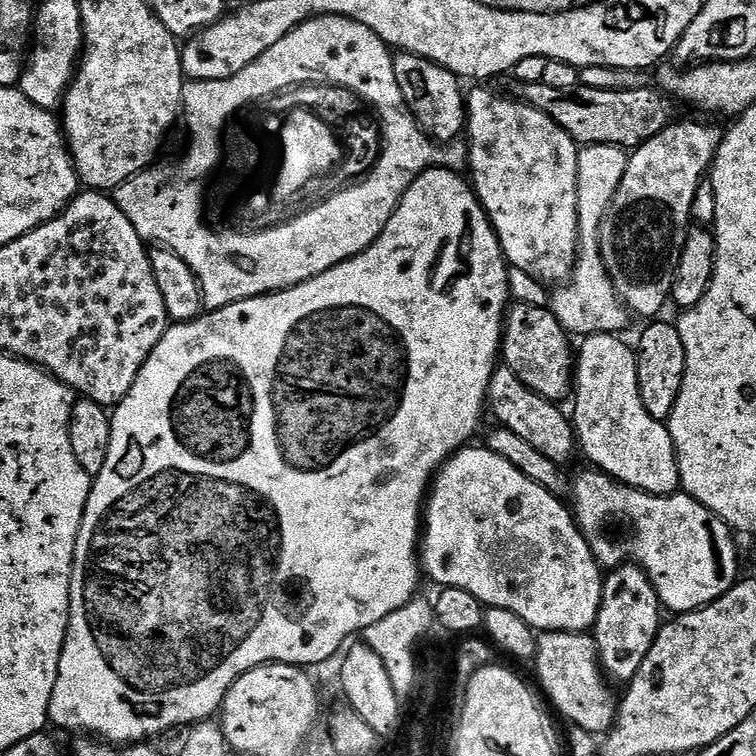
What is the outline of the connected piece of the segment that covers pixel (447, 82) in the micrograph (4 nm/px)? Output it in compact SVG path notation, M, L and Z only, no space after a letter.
M409 52L393 55L392 65L394 78L398 78L398 90L402 90L404 105L412 113L421 130L431 140L441 145L459 141L465 131L468 115L466 88L460 85L463 84L461 77L426 58Z

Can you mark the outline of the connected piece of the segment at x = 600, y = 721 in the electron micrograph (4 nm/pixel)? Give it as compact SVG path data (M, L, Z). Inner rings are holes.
M545 632L539 637L536 658L534 661L536 676L540 679L540 684L544 687L546 695L552 699L552 704L569 720L572 724L577 724L578 729L593 734L607 733L616 720L618 711L618 696L615 696L608 687L609 681L606 679L600 661L596 654L596 641L591 635L578 632Z

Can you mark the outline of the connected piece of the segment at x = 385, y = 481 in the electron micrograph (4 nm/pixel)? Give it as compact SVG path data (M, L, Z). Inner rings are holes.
M437 166L437 167L434 167L434 168L427 168L427 169L426 169L426 170L425 170L425 171L424 171L424 172L423 172L423 174L422 174L422 175L420 175L420 177L418 177L418 178L417 178L417 179L416 179L416 181L415 181L415 182L414 182L414 183L413 183L413 184L412 184L412 185L411 185L411 186L410 186L410 190L406 190L406 194L405 194L405 195L404 195L404 196L403 196L403 197L402 197L402 198L401 198L401 199L400 199L400 201L399 201L399 202L398 202L398 206L397 206L397 207L396 207L396 209L395 209L395 210L394 210L394 214L393 214L393 215L392 215L392 217L391 217L391 218L390 218L390 222L386 222L386 226L385 226L385 227L384 227L384 229L383 229L383 230L382 230L382 234L381 234L381 235L380 235L380 237L378 237L378 238L377 238L377 239L376 239L376 240L375 240L375 241L374 241L374 243L372 243L372 245L370 245L370 246L369 246L369 248L368 248L368 249L367 249L367 250L366 250L366 251L364 251L364 252L363 252L363 253L362 253L362 254L358 254L358 255L357 255L357 256L355 256L355 257L354 257L354 258L350 258L350 259L349 259L349 260L344 260L344 261L342 261L342 263L340 263L340 264L339 264L339 265L338 265L338 266L334 266L334 267L333 267L333 268L331 268L331 269L330 269L330 270L326 270L326 271L325 271L325 272L323 272L323 273L322 273L322 274L318 274L318 275L317 275L317 276L315 276L315 277L314 277L314 278L310 278L310 279L309 279L309 280L307 280L307 281L306 281L306 282L302 282L302 283L301 283L301 284L299 284L299 285L298 285L298 286L294 286L294 287L293 287L293 288L287 288L287 290L285 290L285 291L284 291L284 292L272 292L272 293L270 293L270 294L269 294L269 295L268 295L268 296L255 296L255 297L254 297L254 298L250 298L250 299L249 299L249 300L243 300L243 301L242 301L242 302L234 302L234 303L233 303L233 304L231 304L231 305L230 305L230 306L226 306L226 307L225 307L225 308L217 308L217 309L215 309L215 310L208 310L208 311L205 311L205 312L204 312L204 313L203 313L203 314L201 314L201 315L200 315L200 316L199 316L199 318L198 318L198 319L197 319L197 320L191 320L191 321L190 321L190 322L186 322L186 323L185 323L185 324L177 324L177 323L173 323L173 324L172 324L172 325L171 325L171 326L170 326L170 327L168 327L168 329L167 329L167 330L166 330L166 334L165 334L165 335L164 335L164 337L163 337L163 338L162 338L162 342L158 342L158 346L154 346L154 354L150 354L150 358L146 358L146 362L145 362L145 363L144 363L144 365L143 365L143 366L142 366L142 370L141 370L141 371L140 371L140 373L139 373L139 374L138 374L138 378L137 378L137 379L136 379L136 381L135 381L135 382L134 382L134 386L130 386L130 394L126 394L126 398L122 398L122 402L121 402L121 403L120 403L120 404L118 404L118 405L116 405L116 407L115 407L115 409L114 409L114 411L113 411L113 412L112 412L112 413L111 413L111 417L112 417L112 429L111 429L111 430L110 430L110 450L109 450L109 451L108 451L108 453L107 453L107 454L106 454L106 466L102 466L102 470L101 470L101 471L100 471L100 473L99 473L99 474L97 474L97 475L96 475L96 476L95 476L95 478L94 478L94 479L93 479L93 481L92 481L92 493L91 493L91 494L90 494L90 498L89 498L89 499L88 499L88 505L87 505L87 506L86 506L86 510L85 510L85 511L84 511L84 517L83 517L83 518L82 518L82 526L81 526L81 527L80 527L80 533L79 533L79 534L78 534L78 538L77 538L77 539L76 539L76 553L75 553L75 554L74 554L74 566L73 566L73 567L72 567L72 581L71 581L71 582L70 582L70 614L69 614L69 615L68 615L68 633L67 633L67 634L66 634L66 638L65 638L65 639L64 639L64 649L63 649L63 650L62 650L62 654L61 654L61 655L60 655L60 665L59 665L59 666L58 666L58 678L57 678L57 679L56 679L56 681L55 681L55 682L54 682L54 694L53 694L53 695L52 695L52 697L51 697L51 698L50 698L50 706L49 706L49 707L48 707L48 718L49 718L49 721L51 721L51 723L52 723L52 724L53 724L53 725L54 725L54 724L55 724L55 723L56 723L56 724L57 724L57 726L58 726L58 727L60 727L60 728L69 728L69 730L70 730L70 731L72 731L72 732L80 732L80 733L76 733L76 734L95 734L95 735L96 735L96 736L97 736L97 737L100 737L100 738L103 738L103 739L104 739L104 740L105 740L105 741L107 741L107 743L110 743L110 744L115 744L115 745L117 745L117 746L127 746L127 745L129 745L129 744L131 744L131 743L133 743L133 742L148 742L148 741L151 741L151 740L152 740L152 739L153 739L153 738L152 738L152 737L151 737L151 736L160 736L160 735L162 735L162 734L163 734L163 732L168 732L168 731L170 731L170 730L171 730L171 728L180 728L180 727L182 727L182 728L181 728L181 729L183 729L183 728L184 728L184 727L185 727L185 726L195 726L195 725L197 725L197 724L199 724L199 723L201 723L201 722L208 722L208 721L211 721L211 720L212 720L212 719L213 719L213 717L215 717L215 716L216 716L216 715L217 715L217 713L219 713L219 711L220 711L220 709L221 709L221 707L222 707L222 705L223 705L223 703L224 703L224 699L225 699L225 698L226 698L226 694L227 694L227 693L228 693L228 691L229 691L229 690L230 690L230 686L231 686L231 685L232 685L232 683L234 683L234 682L235 682L235 681L236 681L236 679L238 679L238 677L240 677L240 676L241 676L241 675L242 675L242 674L246 674L246 673L247 673L247 672L249 672L249 671L250 671L250 670L254 670L254 669L255 669L255 668L258 668L258 667L260 667L260 665L262 665L262 664L294 664L294 665L297 665L297 666L309 666L309 665L308 665L308 664L324 664L324 663L326 663L326 662L327 662L327 660L328 660L328 659L330 659L330 658L331 658L331 656L332 656L332 655L334 655L334 654L335 654L335 652L336 652L336 651L338 651L338 652L337 652L337 653L339 653L339 652L340 652L340 651L341 651L341 649L343 649L343 648L344 648L344 647L345 647L345 645L347 645L347 644L348 644L348 643L349 643L349 641L351 641L351 640L352 640L352 639L353 639L353 637L352 637L352 638L351 638L351 636L352 636L352 635L354 635L354 634L355 634L355 632L356 632L356 635L357 635L357 634L363 634L363 633L364 633L364 632L365 632L365 630L366 630L366 629L367 629L367 628L368 628L368 627L370 627L370 626L372 626L372 624L374 624L374 623L379 623L379 622L380 622L380 620L382 620L382 619L384 619L384 618L386 618L386 616L387 616L387 615L390 615L390 614L394 614L394 612L395 612L395 611L396 611L396 610L398 610L398 609L399 609L399 608L400 608L400 607L402 607L402 606L406 606L406 604L407 604L407 603L410 603L410 602L411 602L411 600L412 600L412 598L413 598L413 597L415 597L415 596L416 596L416 595L417 595L417 592L418 592L418 590L416 590L416 587L418 587L418 586L419 586L419 584L420 584L420 576L421 576L421 580L422 580L422 560L421 560L421 557L420 557L420 556L419 556L419 555L418 555L418 545L419 545L419 544L420 544L420 543L421 543L421 540L422 540L422 501L423 501L423 500L424 500L424 499L425 499L425 496L426 496L426 493L427 493L427 492L428 492L428 491L429 491L429 488L430 488L430 485L431 485L431 483L432 483L432 481L433 481L433 479L434 479L434 477L435 477L435 475L436 475L436 473L437 473L437 472L439 472L439 471L440 471L440 469L441 469L441 468L443 468L443 466L444 466L444 461L445 461L445 460L448 460L448 459L449 459L449 458L450 458L450 457L451 457L451 456L452 456L452 455L453 455L453 454L454 454L454 453L455 453L455 452L459 452L459 451L460 451L460 449L461 449L461 448L463 448L463 447L465 447L465 446L468 446L468 445L471 445L471 444L472 444L472 443L473 443L473 441L475 441L475 440L472 440L472 439L474 439L474 438L475 438L475 436L476 436L476 431L478 431L478 430L479 430L479 428L480 428L480 419L482 419L482 418L483 418L483 416L484 416L484 412L485 412L485 416L486 416L486 405L487 405L487 403L488 403L488 387L489 387L489 386L490 386L490 382L491 382L491 381L492 381L492 376L493 376L493 374L495 374L495 372L496 372L496 370L497 370L497 367L498 367L498 357L499 357L499 356L500 356L500 355L501 355L501 352L502 352L502 341L503 341L503 339L504 339L504 318L505 318L505 315L506 315L506 313L507 313L507 311L508 311L508 309L509 309L509 307L510 307L510 299L509 299L509 300L508 300L508 272L509 272L509 273L510 273L510 265L509 265L509 263L508 263L508 261L507 261L507 260L505 260L505 259L504 259L504 251L503 251L503 250L502 250L502 246L501 246L501 245L500 245L500 239L499 239L499 238L498 238L498 234L497 234L497 233L496 233L496 231L495 231L495 230L494 230L494 226L493 226L493 225L492 225L492 220L491 220L491 218L490 218L490 217L489 217L489 216L488 216L488 215L487 215L487 214L486 214L486 210L485 210L485 209L484 209L484 207L483 207L483 206L482 206L482 205L480 205L480 199L478 199L478 197L477 197L477 196L476 196L476 194L475 194L475 191L474 191L474 189L473 189L473 187L472 187L472 185L471 185L471 183L469 183L469 181L468 181L468 180L467 180L467 179L465 179L465 177L464 177L464 180L463 180L463 178L462 178L462 177L460 177L460 174L457 174L457 173L456 173L456 172L455 172L455 171L453 171L453 169L451 169L451 168L441 168L441 167L439 167L439 166Z

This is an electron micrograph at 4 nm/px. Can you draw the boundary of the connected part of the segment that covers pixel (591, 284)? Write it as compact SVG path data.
M590 144L580 148L578 158L578 234L580 243L576 258L576 270L563 286L557 287L552 296L550 307L552 313L558 318L558 322L573 337L583 338L586 336L597 336L598 334L612 334L617 331L616 319L622 313L622 305L619 296L616 295L614 286L608 277L606 266L602 262L600 253L600 227L604 221L604 215L608 212L610 202L622 182L622 174L626 174L629 153L623 148L615 148L609 144Z

